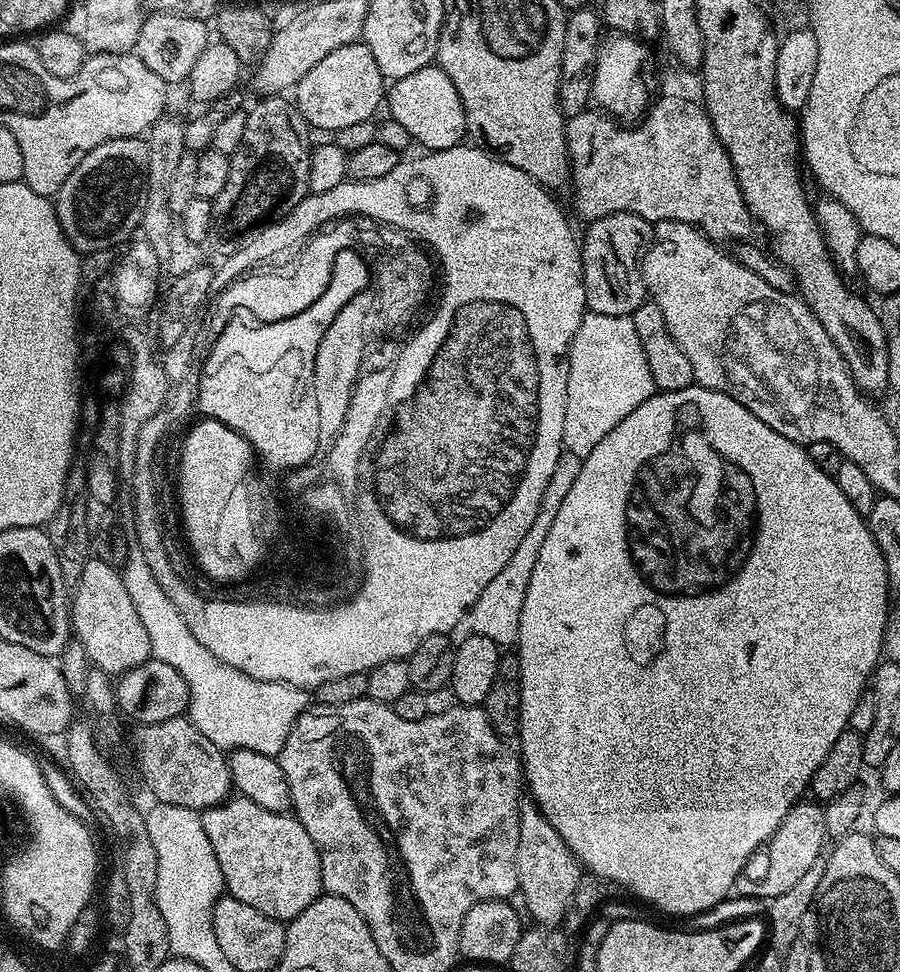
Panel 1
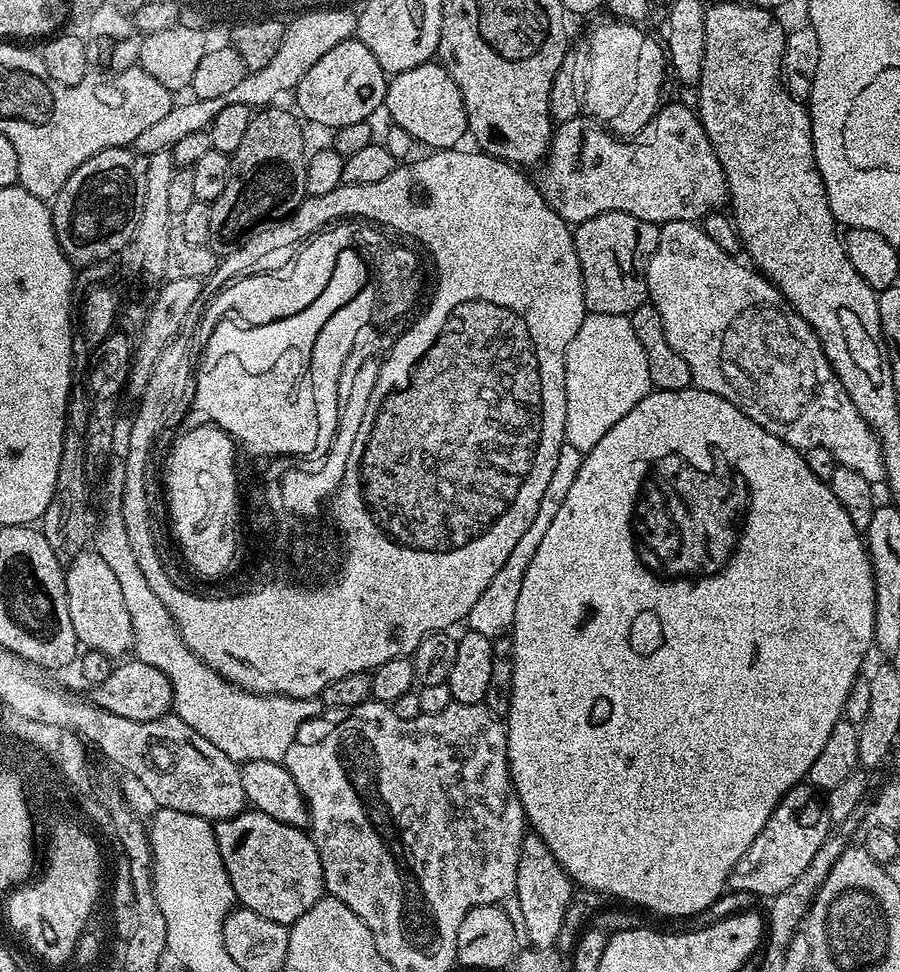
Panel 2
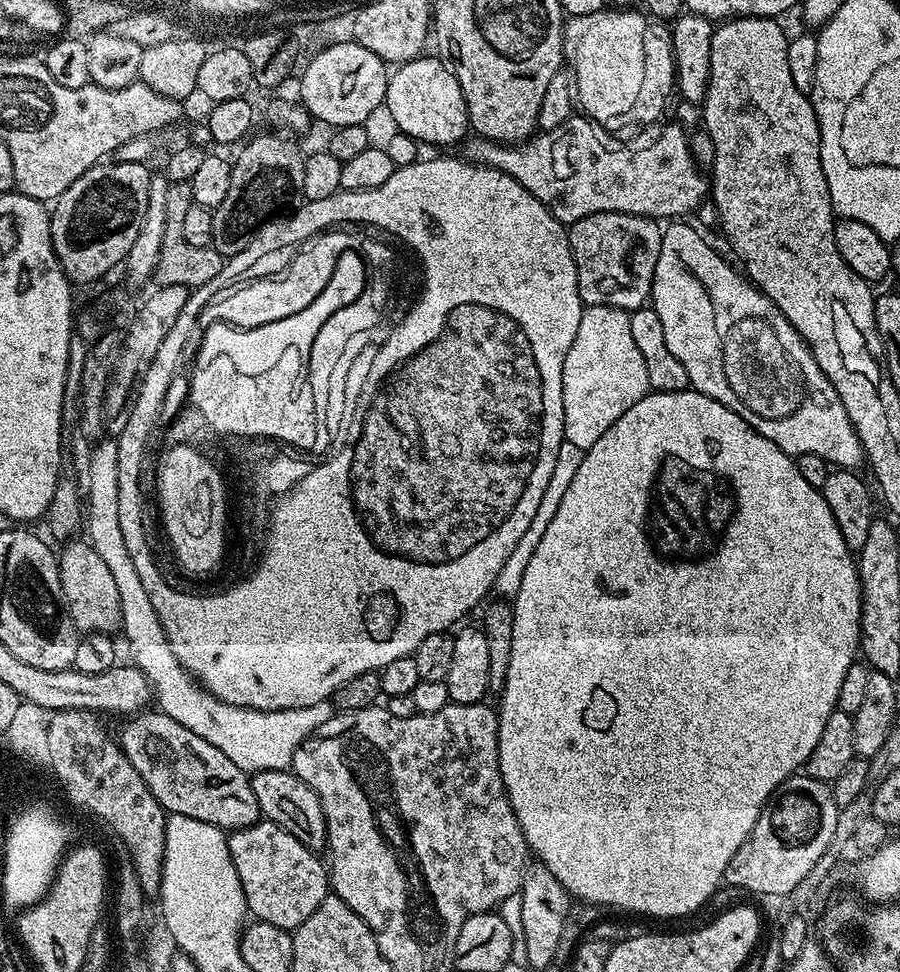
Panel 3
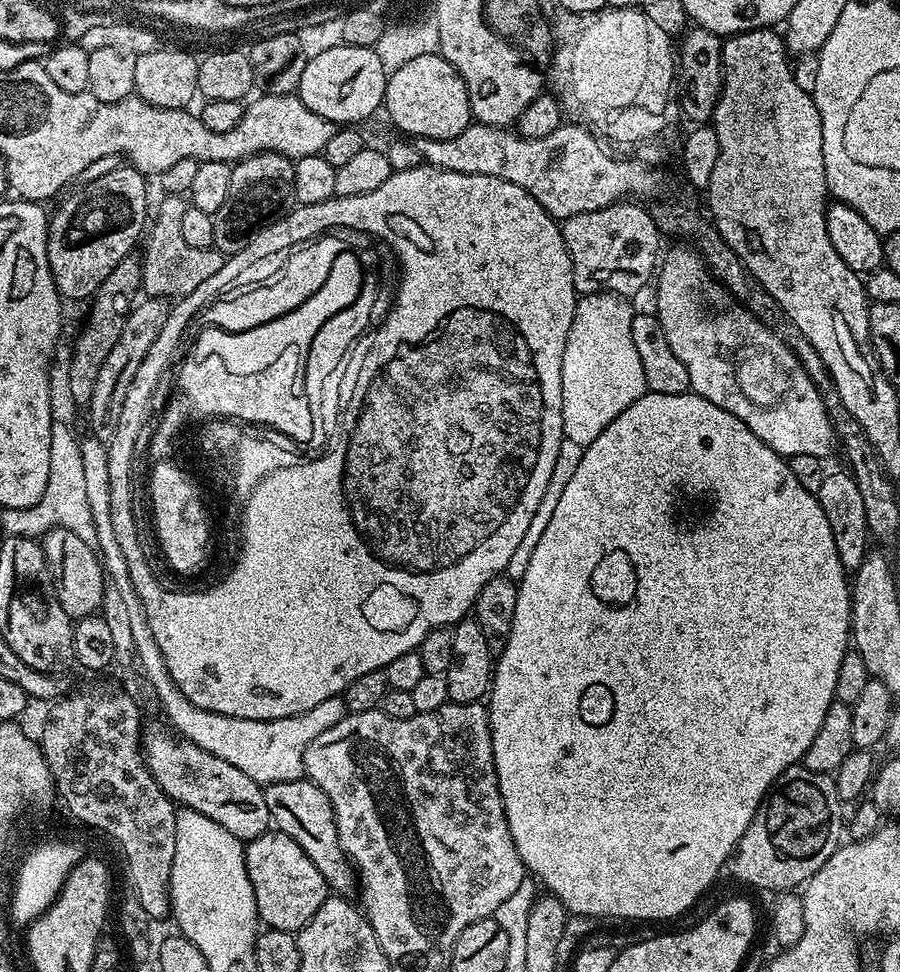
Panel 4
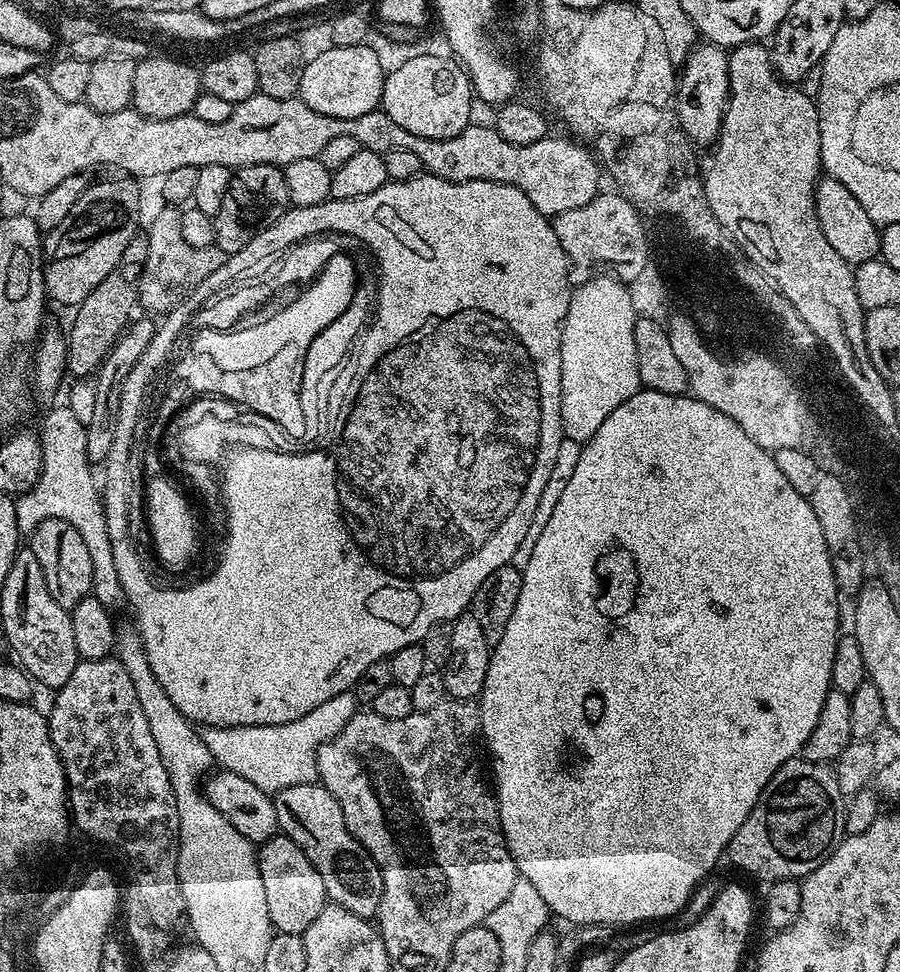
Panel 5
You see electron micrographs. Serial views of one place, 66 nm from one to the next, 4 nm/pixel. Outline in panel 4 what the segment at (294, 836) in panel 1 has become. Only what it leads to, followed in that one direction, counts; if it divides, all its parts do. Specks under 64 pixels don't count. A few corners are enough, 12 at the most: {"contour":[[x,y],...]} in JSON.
{"contour":[[285,832],[247,841],[259,923],[293,934],[330,894]]}

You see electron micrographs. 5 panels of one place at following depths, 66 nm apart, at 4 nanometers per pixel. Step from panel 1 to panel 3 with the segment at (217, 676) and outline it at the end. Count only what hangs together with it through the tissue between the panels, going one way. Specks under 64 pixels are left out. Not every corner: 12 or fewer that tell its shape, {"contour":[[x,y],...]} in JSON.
{"contour":[[117,442],[88,462],[84,530],[118,586],[159,711],[255,774],[291,769],[333,701],[222,702],[174,656],[119,529]]}

